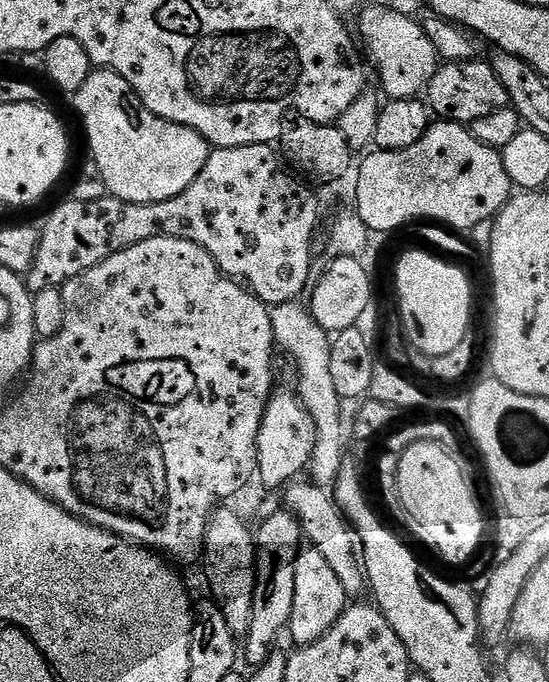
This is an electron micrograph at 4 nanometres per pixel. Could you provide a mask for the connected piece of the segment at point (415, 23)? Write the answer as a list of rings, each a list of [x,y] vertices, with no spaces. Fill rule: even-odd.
[[[380,4],[366,8],[359,13],[359,16],[361,15],[359,39],[362,41],[367,59],[368,56],[372,59],[372,64],[380,75],[380,84],[385,92],[383,95],[388,100],[411,100],[419,97],[434,78],[438,67],[434,42],[426,38],[419,19],[412,17],[411,20],[410,17],[403,16],[392,8],[383,8]]]

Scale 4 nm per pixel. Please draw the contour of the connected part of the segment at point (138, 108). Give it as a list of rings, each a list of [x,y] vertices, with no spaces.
[[[94,70],[82,90],[75,92],[74,100],[88,135],[88,152],[98,162],[99,183],[104,183],[111,199],[135,204],[166,202],[182,194],[206,166],[208,141],[186,126],[154,115],[117,72]]]

